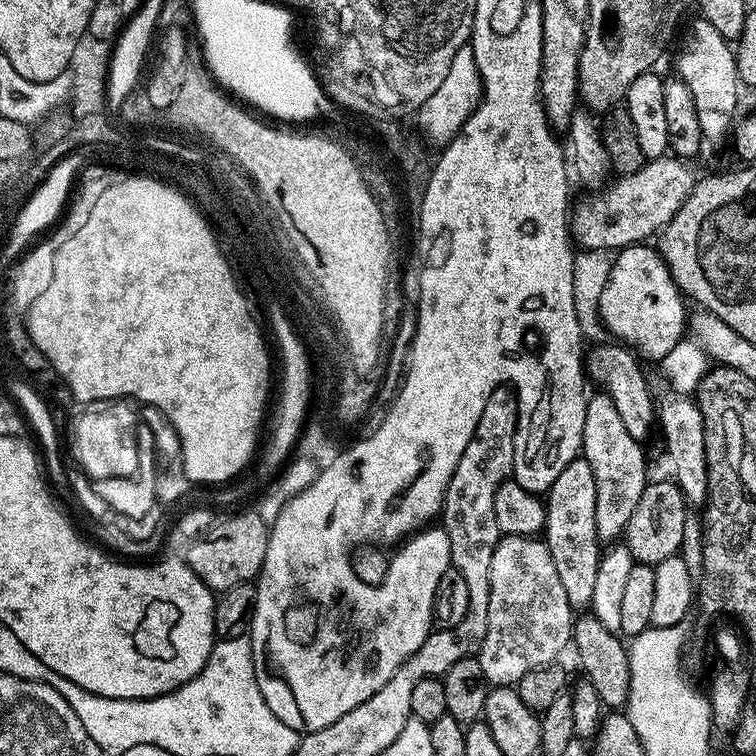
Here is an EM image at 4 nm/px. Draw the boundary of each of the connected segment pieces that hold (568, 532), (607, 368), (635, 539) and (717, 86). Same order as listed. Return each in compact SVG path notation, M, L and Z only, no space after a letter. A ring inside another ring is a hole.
M577 458L554 478L554 482L546 493L548 517L542 533L546 541L550 557L558 570L558 579L569 598L573 610L584 610L591 605L594 598L594 585L598 574L598 562L602 555L601 541L596 539L594 526L594 498L596 483L594 470L590 470L590 462Z
M623 343L600 344L597 348L589 347L586 352L586 372L600 383L599 387L614 402L618 414L626 430L630 430L630 438L641 442L651 434L652 428L658 424L658 404L654 392L648 389L648 380L640 369L641 361L635 351L629 350ZM637 360L637 361L636 361ZM640 363L640 364L639 364Z
M655 480L644 485L642 498L638 498L638 506L634 506L634 514L630 514L630 522L622 537L622 543L630 550L635 563L653 566L681 551L690 512L690 506L675 480Z
M696 16L689 24L676 56L675 73L690 87L697 107L698 124L702 128L705 141L711 144L722 143L731 133L735 123L740 90L737 74L736 55L731 43L703 17Z

